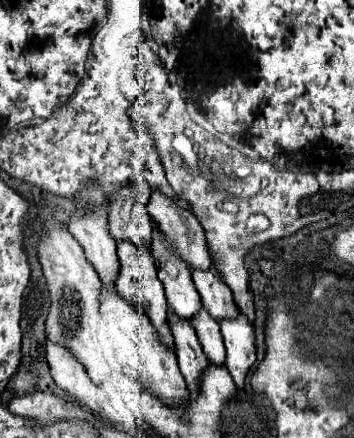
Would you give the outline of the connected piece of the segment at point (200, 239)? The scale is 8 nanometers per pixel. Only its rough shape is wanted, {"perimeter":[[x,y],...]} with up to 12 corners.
{"perimeter":[[153,190],[147,212],[191,268],[211,268],[189,210]]}

